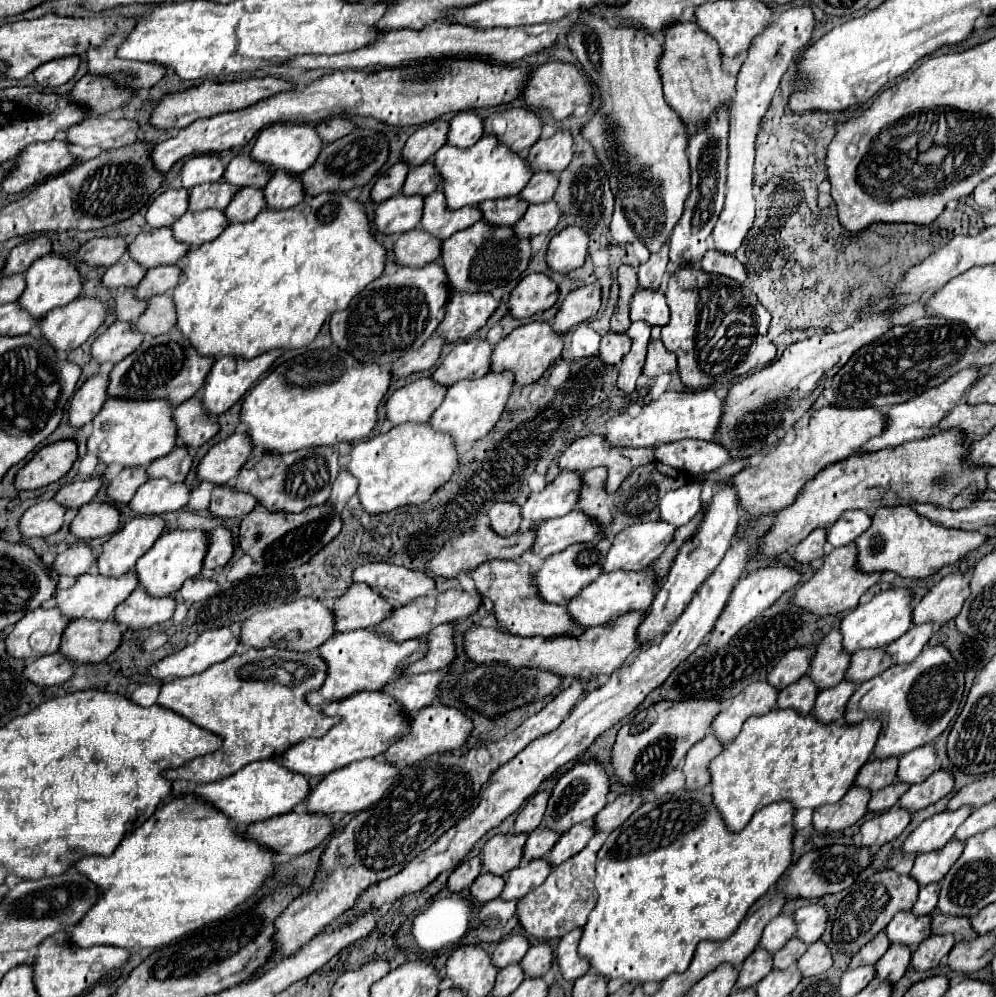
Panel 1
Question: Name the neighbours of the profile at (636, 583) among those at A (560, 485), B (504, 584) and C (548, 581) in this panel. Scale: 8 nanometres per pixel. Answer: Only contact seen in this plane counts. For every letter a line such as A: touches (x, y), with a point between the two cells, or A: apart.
A: apart
B: touches (569, 617)
C: touches (581, 589)

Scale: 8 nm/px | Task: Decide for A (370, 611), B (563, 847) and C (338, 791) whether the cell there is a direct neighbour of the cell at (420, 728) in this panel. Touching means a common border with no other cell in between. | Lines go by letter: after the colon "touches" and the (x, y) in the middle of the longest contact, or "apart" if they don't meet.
A: apart
B: apart
C: touches (387, 761)

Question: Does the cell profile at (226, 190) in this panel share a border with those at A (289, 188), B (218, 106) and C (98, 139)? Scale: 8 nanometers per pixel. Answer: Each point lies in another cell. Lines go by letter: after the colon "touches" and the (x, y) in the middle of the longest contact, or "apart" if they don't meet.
A: apart
B: apart
C: apart

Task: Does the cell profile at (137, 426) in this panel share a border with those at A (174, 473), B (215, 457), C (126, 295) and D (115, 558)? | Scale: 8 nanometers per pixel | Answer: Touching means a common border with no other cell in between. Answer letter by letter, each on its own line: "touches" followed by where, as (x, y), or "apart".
A: touches (162, 456)
B: apart
C: apart
D: apart

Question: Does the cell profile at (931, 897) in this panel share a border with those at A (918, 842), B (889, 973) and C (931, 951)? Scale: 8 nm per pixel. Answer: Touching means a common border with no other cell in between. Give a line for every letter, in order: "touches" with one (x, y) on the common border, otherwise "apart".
A: apart
B: apart
C: apart

